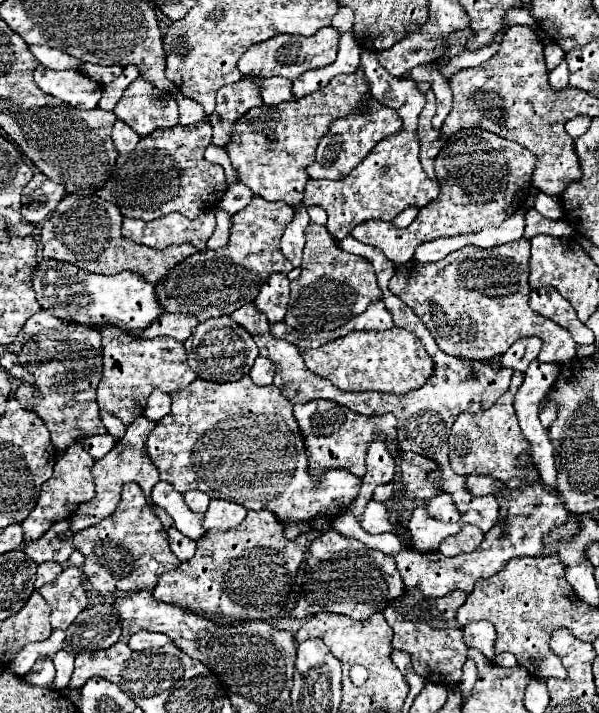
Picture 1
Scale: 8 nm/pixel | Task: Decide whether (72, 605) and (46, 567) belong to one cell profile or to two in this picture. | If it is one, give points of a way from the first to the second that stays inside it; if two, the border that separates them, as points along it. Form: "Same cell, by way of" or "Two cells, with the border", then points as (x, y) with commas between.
Two cells, with the border (38, 589), (55, 580), (63, 572), (64, 566)

